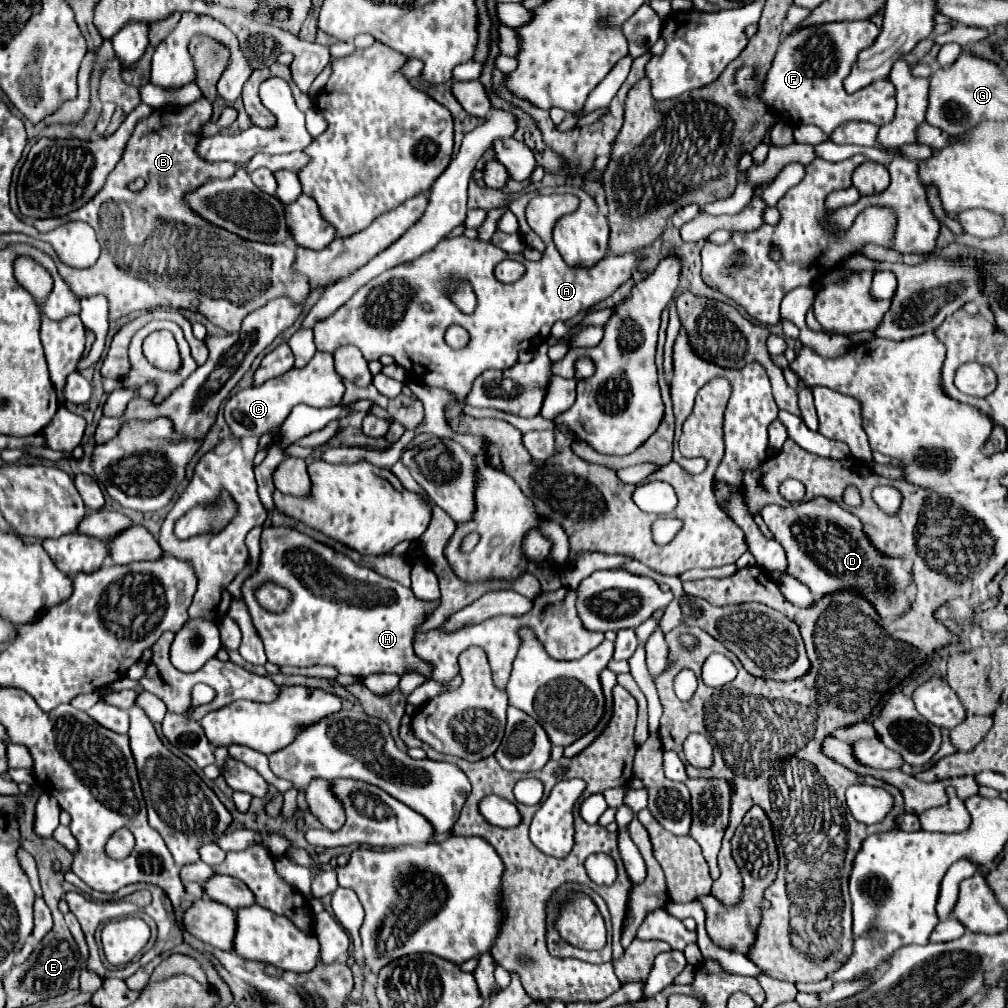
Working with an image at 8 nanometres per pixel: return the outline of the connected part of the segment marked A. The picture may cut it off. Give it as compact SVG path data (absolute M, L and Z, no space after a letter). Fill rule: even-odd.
M538 195L528 203L526 207L527 222L546 243L546 249L544 249L540 261L526 261L526 257L522 253L508 255L506 251L498 249L490 241L468 239L468 237L460 235L460 237L446 237L444 241L440 241L436 245L436 249L420 255L416 261L402 263L398 267L392 267L392 269L380 273L378 277L374 277L366 285L362 285L336 313L332 313L328 319L316 323L316 327L314 327L316 349L334 353L336 349L340 349L344 345L354 345L362 351L362 355L368 361L380 359L382 355L392 355L396 359L396 363L402 369L406 369L408 379L420 381L430 387L444 387L444 389L452 391L454 395L458 395L458 401L462 401L478 375L482 375L486 369L504 371L504 369L514 367L514 363L518 361L518 351L522 351L522 349L534 351L540 343L544 343L548 339L550 327L556 321L568 321L568 319L576 317L580 311L588 311L594 305L598 305L600 301L608 299L640 267L644 255L636 255L636 253L606 255L598 265L594 265L590 269L574 269L564 263L564 259L560 257L560 253L556 251L556 247L552 243L552 229L560 217L576 211L578 203L580 201L576 195ZM510 257L526 265L526 275L516 283L504 285L498 279L494 279L494 267L500 261L510 259ZM462 279L466 279L472 285L472 289L478 297L476 309L470 315L462 313L450 299L450 291ZM456 323L462 325L470 333L468 347L460 349L460 351L450 349L444 341L446 329Z

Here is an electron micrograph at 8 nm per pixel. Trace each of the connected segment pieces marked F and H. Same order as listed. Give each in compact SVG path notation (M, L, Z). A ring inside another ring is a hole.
M872 21L822 23L784 31L766 79L760 83L756 81L754 67L740 67L734 75L736 93L740 97L760 97L774 115L786 113L792 125L816 125L826 135L846 121L870 121L878 127L888 125L896 111L890 79L882 79L882 85L868 85L856 93L846 93L842 87L842 81L850 75L858 53L870 47L878 33L880 29Z
M264 527L262 531L262 555L260 571L244 581L242 593L252 615L254 627L264 641L266 657L274 665L294 665L294 667L312 667L312 665L332 665L338 673L348 673L356 677L368 677L372 673L396 673L406 675L414 671L424 679L432 679L432 663L420 659L412 649L412 639L416 629L422 625L427 615L438 606L439 599L429 602L415 597L412 591L394 591L396 600L388 604L388 589L402 587L392 583L392 579L378 575L376 571L346 559L342 553L336 553L332 547L310 539L308 535L290 529L290 527ZM264 583L276 583L288 589L294 595L294 613L266 613L264 607L256 601L256 589Z

